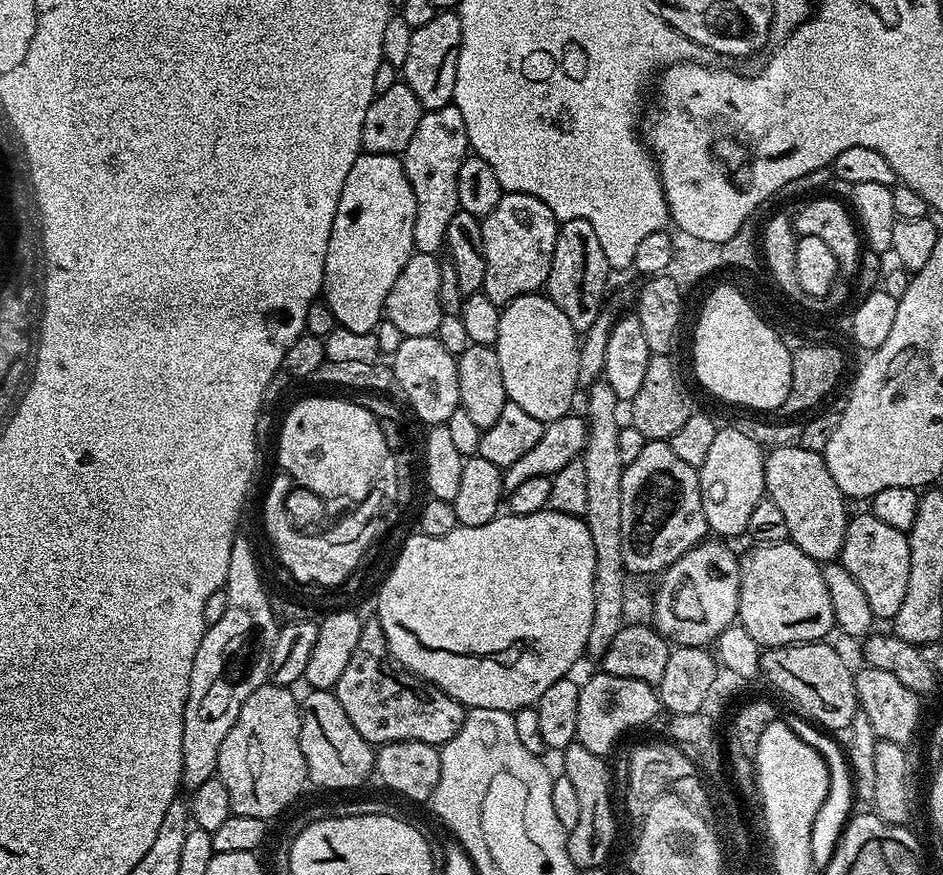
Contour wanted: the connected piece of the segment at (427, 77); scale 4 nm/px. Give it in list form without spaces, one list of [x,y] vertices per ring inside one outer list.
[[[440,10],[426,26],[413,28],[410,50],[402,69],[402,80],[414,90],[414,98],[426,110],[438,110],[453,103],[454,82],[458,74],[458,54],[462,42],[462,22],[452,10]]]

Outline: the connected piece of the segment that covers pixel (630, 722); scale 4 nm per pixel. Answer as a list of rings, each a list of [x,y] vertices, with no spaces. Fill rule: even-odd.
[[[597,670],[588,681],[580,684],[576,739],[582,746],[586,746],[586,750],[607,757],[608,751],[615,746],[616,739],[623,732],[650,723],[661,708],[657,689],[653,685],[638,678],[618,678],[618,674]]]

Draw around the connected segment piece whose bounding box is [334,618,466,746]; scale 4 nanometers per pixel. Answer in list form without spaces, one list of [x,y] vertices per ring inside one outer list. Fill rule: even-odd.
[[[375,618],[363,621],[358,646],[354,646],[354,654],[350,654],[350,663],[346,665],[346,670],[342,670],[342,678],[338,678],[334,691],[338,702],[342,702],[342,710],[346,710],[346,718],[350,718],[354,730],[358,730],[358,734],[362,734],[362,738],[366,738],[366,742],[373,746],[407,740],[442,746],[450,742],[450,738],[454,738],[458,730],[462,730],[462,722],[466,715],[464,705],[450,698],[450,694],[401,668],[393,660],[388,652],[382,626]]]

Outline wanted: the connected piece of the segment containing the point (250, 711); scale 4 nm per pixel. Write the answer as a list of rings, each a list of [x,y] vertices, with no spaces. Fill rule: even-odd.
[[[267,682],[258,686],[258,690],[242,702],[242,710],[238,710],[238,718],[234,726],[230,726],[230,734],[226,734],[222,750],[218,750],[216,776],[230,793],[230,806],[235,814],[271,821],[271,816],[286,811],[288,804],[299,798],[304,784],[309,783],[306,758],[302,758],[300,745],[300,700],[292,691],[291,687],[283,688]]]

